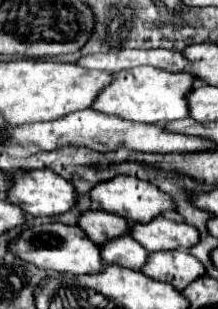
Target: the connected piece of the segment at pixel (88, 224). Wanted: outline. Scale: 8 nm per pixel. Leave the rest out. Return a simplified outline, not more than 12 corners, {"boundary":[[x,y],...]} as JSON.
{"boundary":[[91,210],[79,226],[95,244],[129,234],[129,222],[105,210]]}

